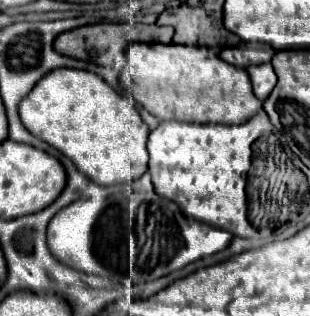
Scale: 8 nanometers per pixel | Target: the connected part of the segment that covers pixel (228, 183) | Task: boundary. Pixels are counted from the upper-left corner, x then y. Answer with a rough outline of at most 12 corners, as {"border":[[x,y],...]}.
{"border":[[260,110],[240,126],[160,122],[158,196],[240,238]]}

